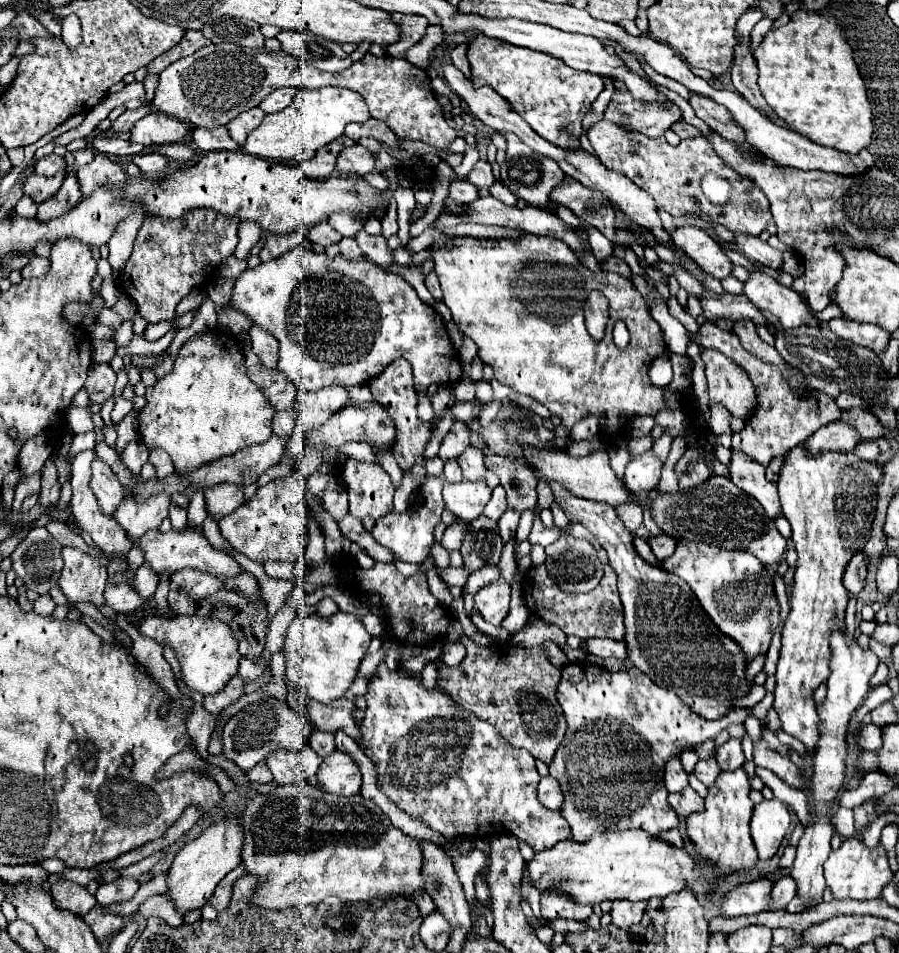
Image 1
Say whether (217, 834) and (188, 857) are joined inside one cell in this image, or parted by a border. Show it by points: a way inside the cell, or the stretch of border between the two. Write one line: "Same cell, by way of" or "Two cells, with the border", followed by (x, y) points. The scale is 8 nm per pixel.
Same cell, by way of (202, 846)

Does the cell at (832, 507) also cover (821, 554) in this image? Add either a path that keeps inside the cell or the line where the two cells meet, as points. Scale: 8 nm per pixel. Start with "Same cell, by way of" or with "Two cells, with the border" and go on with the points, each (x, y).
Same cell, by way of (812, 527)

